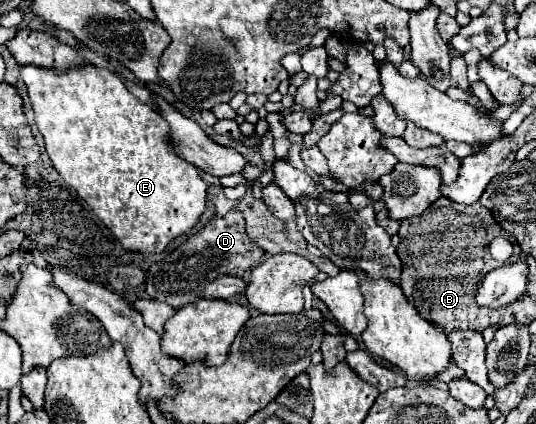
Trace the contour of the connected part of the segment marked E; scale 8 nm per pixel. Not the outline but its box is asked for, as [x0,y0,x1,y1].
[20,65,208,253]

